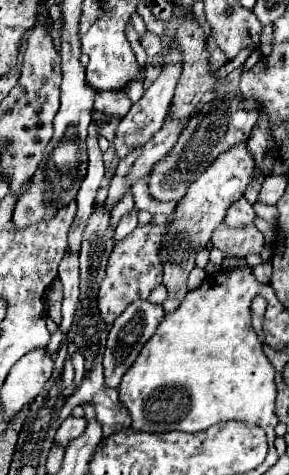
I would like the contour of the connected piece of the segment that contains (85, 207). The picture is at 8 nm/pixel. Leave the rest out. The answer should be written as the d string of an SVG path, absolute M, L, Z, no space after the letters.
M92 121L92 125L88 127L88 173L80 185L80 191L76 195L78 201L78 217L74 219L74 225L70 229L70 247L74 251L80 249L80 239L82 239L82 229L86 227L88 215L94 209L94 199L96 199L96 191L102 185L104 179L104 163L102 163L102 151L98 147L98 125L96 121Z

